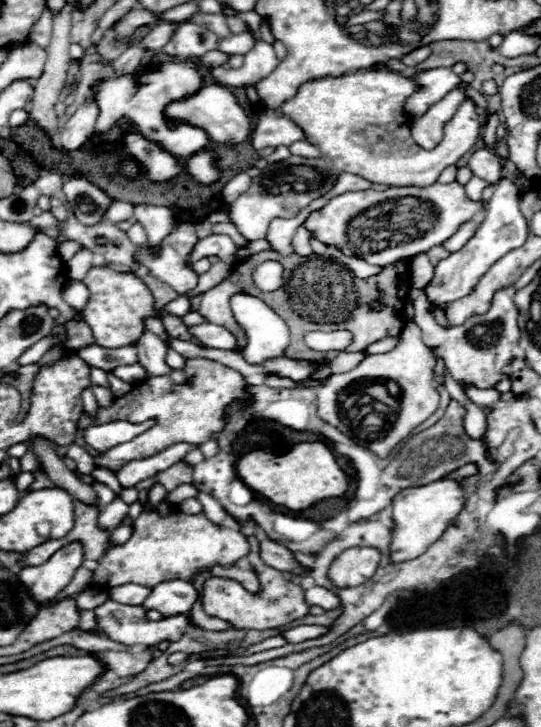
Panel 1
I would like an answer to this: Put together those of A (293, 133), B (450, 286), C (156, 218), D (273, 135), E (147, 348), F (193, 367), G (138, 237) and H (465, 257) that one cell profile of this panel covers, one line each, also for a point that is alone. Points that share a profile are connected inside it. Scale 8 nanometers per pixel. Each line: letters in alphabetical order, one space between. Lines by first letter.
A D
B H
C
E
F
G

